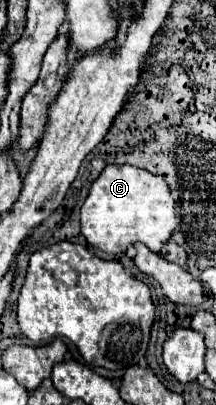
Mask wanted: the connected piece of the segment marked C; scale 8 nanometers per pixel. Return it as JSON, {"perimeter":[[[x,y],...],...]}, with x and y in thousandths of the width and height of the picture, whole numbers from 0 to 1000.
{"perimeter":[[[500,407],[426,452],[370,516],[380,580],[417,605],[519,630],[583,625],[620,600],[667,600],[694,620],[741,625],[824,560],[806,506],[815,496],[750,437],[611,407]]]}

